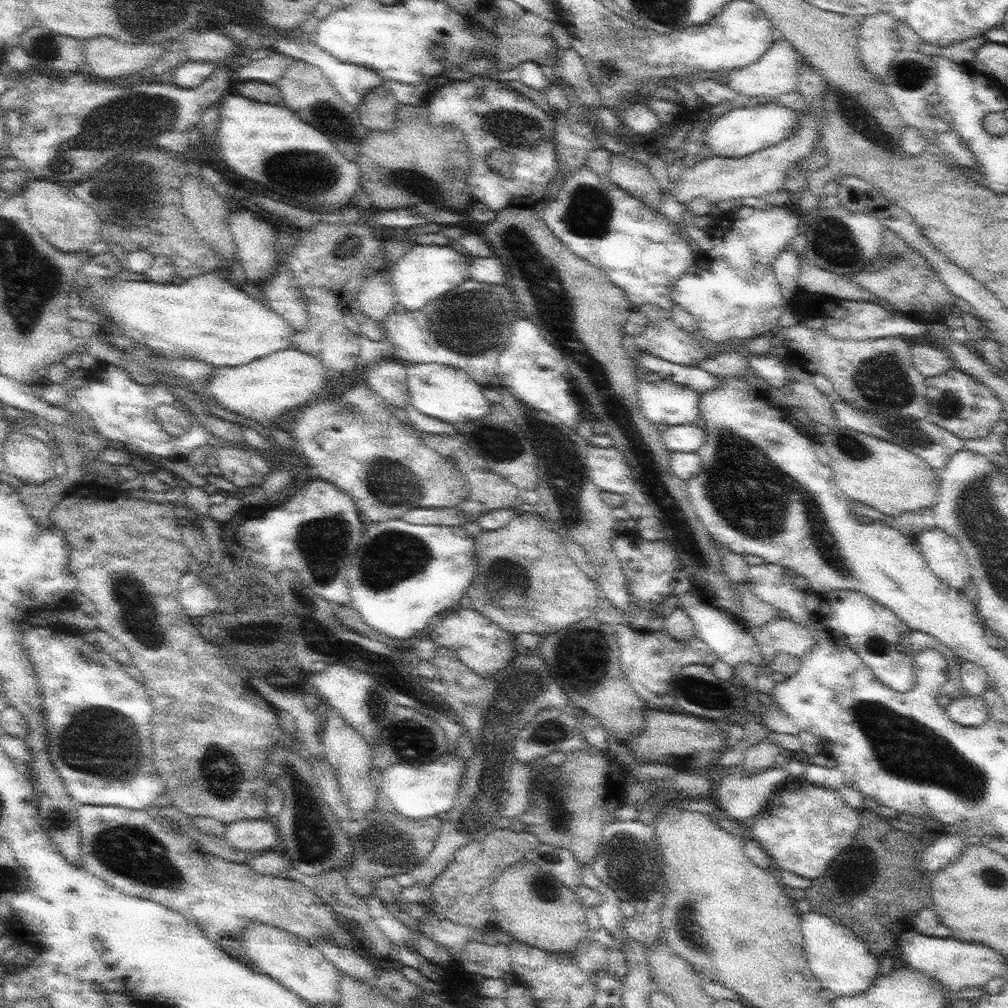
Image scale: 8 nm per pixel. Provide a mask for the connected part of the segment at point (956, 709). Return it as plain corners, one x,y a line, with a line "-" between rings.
963,694
961,698
953,700
947,708
947,716
951,722
957,722
961,726
981,726
989,720
989,710
985,706
983,698
975,698
969,694

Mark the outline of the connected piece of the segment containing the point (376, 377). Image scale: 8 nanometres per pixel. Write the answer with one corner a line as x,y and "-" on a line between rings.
385,360
369,368
363,376
367,378
371,392
387,408
401,412
405,406
411,404
407,398
407,364

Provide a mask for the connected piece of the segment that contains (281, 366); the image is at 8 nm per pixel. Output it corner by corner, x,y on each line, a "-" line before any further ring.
287,348
267,358
249,362
247,366
215,370
213,378
205,386
205,394
209,400
215,400
223,410
229,410
231,414
243,416
247,420
255,420
263,428
269,428
273,418
283,414
283,410
307,406
311,400
317,398
315,394
327,392
329,376
331,374
319,362
319,358
295,348

